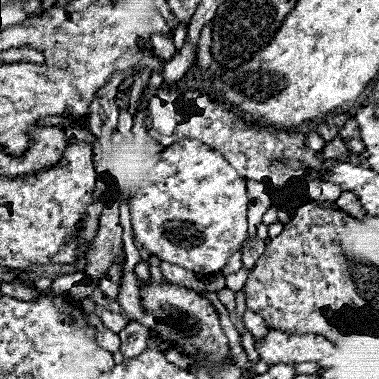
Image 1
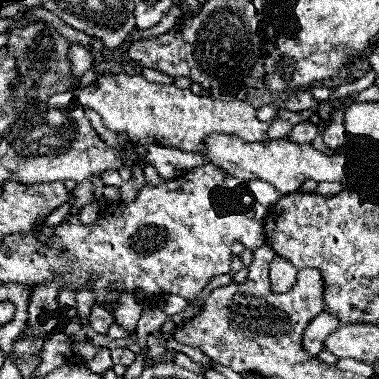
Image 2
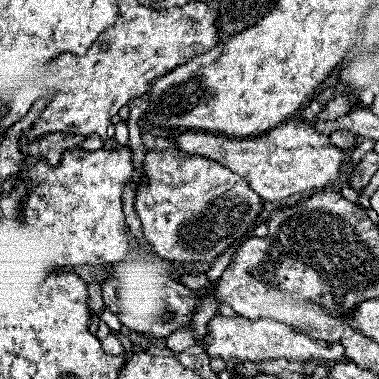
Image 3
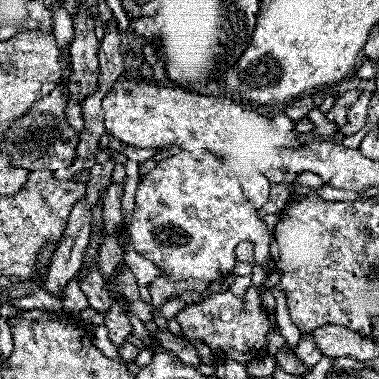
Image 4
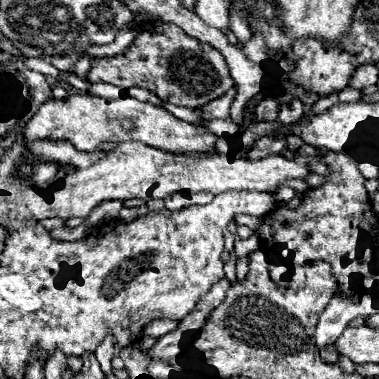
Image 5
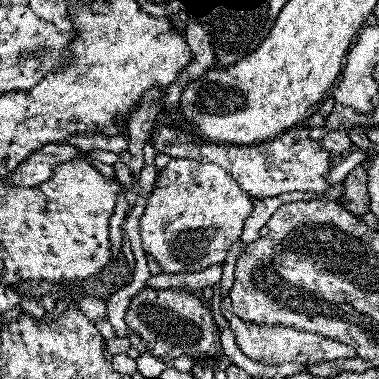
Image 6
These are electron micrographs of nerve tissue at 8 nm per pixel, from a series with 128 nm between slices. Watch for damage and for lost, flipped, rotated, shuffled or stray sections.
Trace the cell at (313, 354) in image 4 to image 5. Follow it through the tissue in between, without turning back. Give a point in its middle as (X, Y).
(340, 311)

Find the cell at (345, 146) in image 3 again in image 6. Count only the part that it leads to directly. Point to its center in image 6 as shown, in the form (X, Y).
(339, 143)

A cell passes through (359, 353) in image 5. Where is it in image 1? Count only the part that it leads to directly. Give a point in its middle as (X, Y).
(277, 347)

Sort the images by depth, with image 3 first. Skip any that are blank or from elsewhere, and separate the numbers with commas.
3, 6, 1, 4, 2, 5

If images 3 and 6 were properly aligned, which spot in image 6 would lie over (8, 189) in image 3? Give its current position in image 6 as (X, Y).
(4, 193)

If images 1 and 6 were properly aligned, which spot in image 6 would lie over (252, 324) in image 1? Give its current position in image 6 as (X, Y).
(253, 323)

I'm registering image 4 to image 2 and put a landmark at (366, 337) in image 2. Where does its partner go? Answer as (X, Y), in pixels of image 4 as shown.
(376, 336)

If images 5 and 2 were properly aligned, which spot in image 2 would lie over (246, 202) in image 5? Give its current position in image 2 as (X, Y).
(263, 191)

